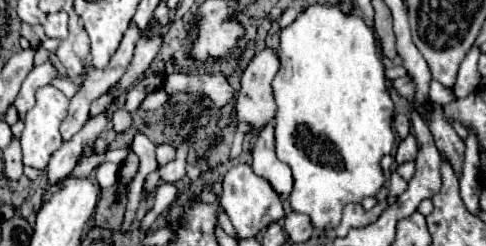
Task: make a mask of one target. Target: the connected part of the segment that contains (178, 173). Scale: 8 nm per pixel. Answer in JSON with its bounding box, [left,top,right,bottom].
[159,143,187,183]

